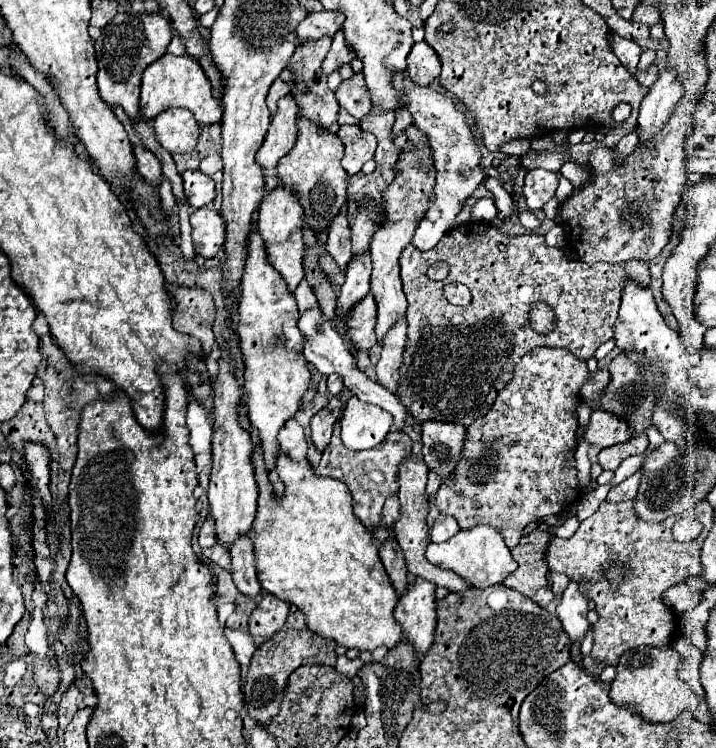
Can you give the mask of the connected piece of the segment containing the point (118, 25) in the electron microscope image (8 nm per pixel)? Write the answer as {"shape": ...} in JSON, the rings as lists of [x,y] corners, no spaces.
{"shape":[[[119,11],[109,25],[101,29],[99,39],[95,41],[97,51],[97,87],[99,95],[109,107],[121,107],[127,117],[137,123],[141,121],[139,111],[139,89],[141,89],[141,75],[143,71],[167,52],[174,31],[169,18],[161,15],[131,15],[131,11]]]}

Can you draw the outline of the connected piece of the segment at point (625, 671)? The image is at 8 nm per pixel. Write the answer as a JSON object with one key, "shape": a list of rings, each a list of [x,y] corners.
{"shape":[[[637,647],[627,651],[617,665],[617,677],[611,683],[611,701],[631,707],[647,723],[669,723],[681,711],[695,711],[699,699],[691,687],[679,677],[681,657],[671,647]]]}

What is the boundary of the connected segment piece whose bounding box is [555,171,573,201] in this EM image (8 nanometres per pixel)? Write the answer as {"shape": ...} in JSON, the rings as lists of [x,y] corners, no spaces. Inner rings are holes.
{"shape":[[[555,171],[557,175],[559,175],[559,187],[557,187],[557,199],[559,201],[565,201],[571,193],[573,193],[573,185],[571,185],[571,181],[569,179],[565,179],[563,175],[561,175],[561,171]]]}

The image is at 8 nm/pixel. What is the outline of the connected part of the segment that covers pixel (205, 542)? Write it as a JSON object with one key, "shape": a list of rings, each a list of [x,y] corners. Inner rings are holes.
{"shape":[[[207,517],[201,531],[199,531],[199,545],[201,547],[211,547],[211,545],[217,545],[219,539],[215,535],[215,521],[213,517]]]}

